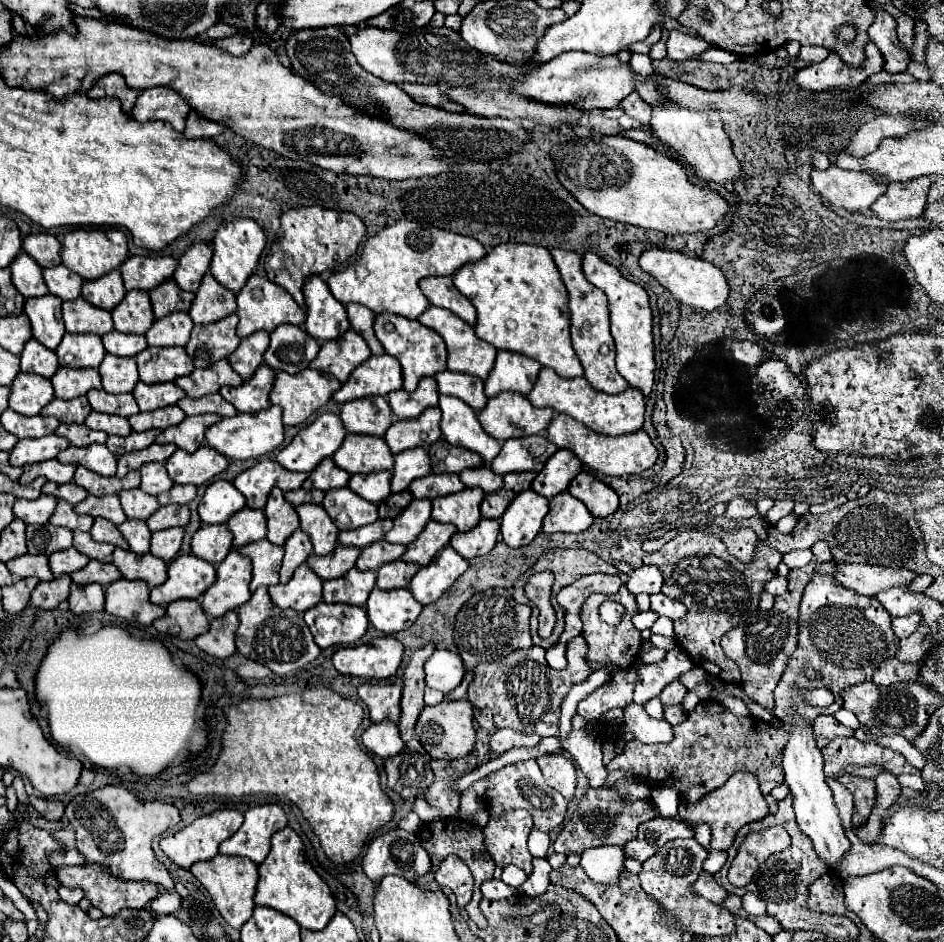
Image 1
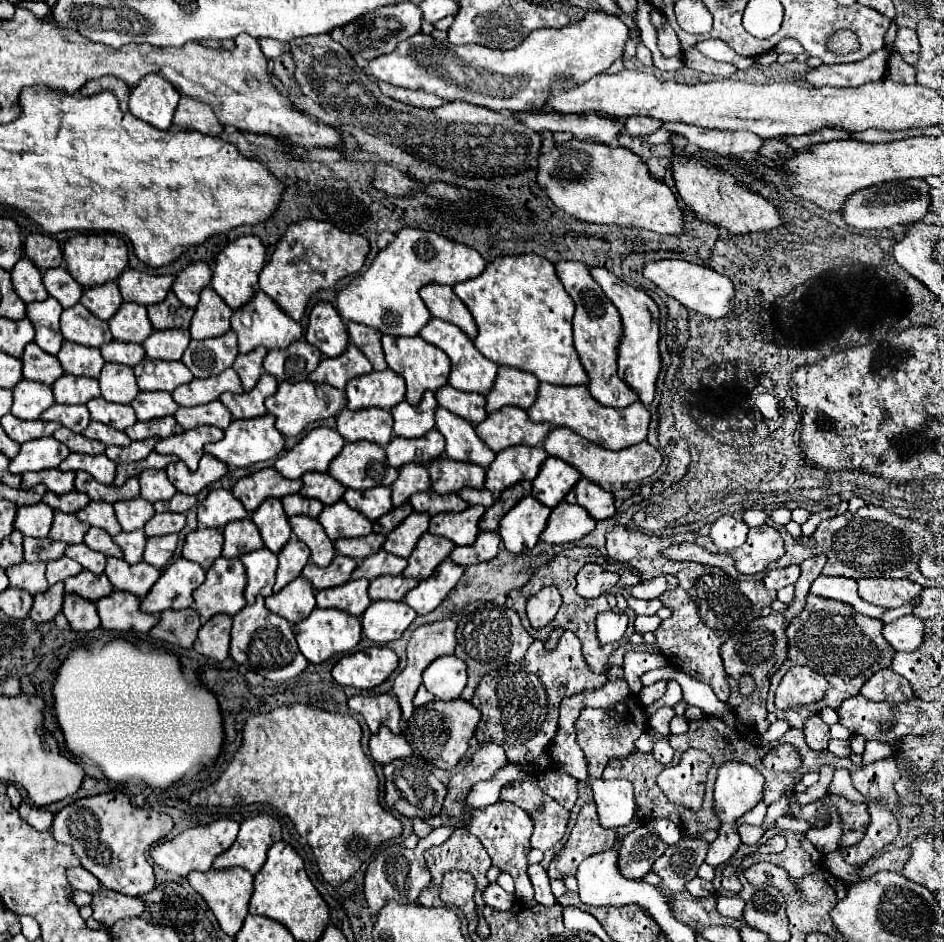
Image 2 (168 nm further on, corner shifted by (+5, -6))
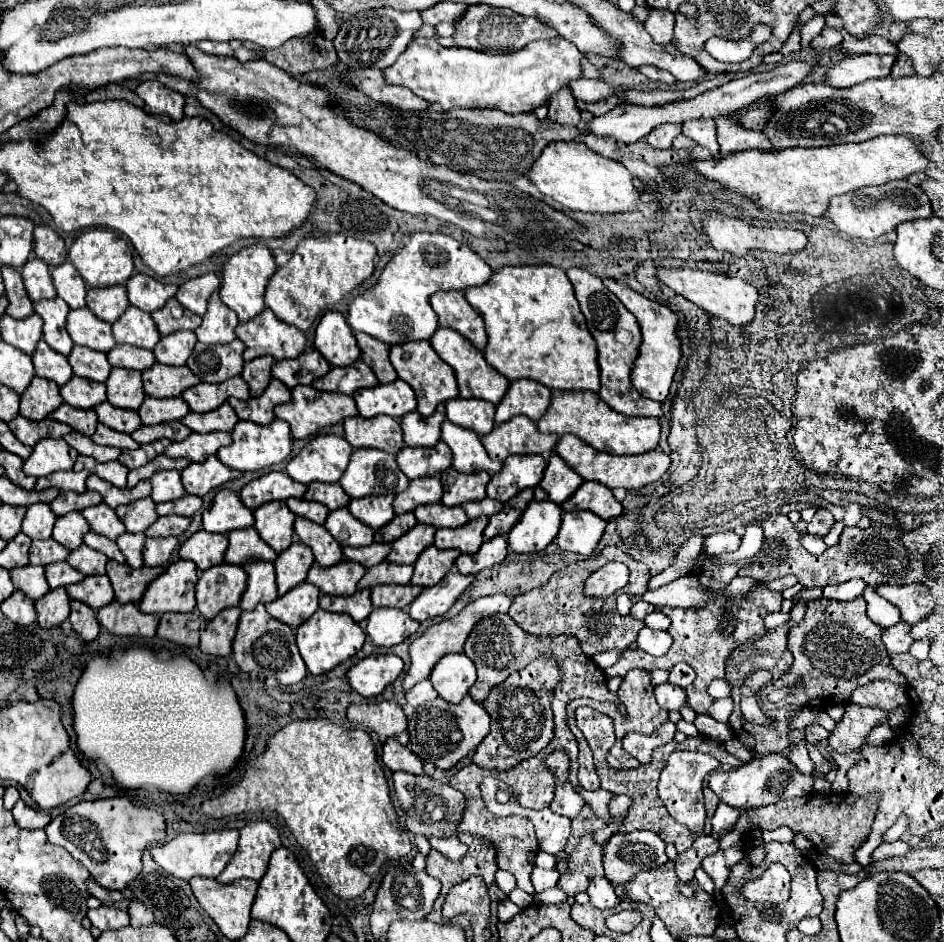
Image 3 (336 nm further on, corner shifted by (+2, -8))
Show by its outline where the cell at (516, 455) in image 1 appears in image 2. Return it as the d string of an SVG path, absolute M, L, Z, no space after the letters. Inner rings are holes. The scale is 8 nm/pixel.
M508 447L500 451L486 469L486 489L504 491L520 481L534 481L548 453L542 447Z

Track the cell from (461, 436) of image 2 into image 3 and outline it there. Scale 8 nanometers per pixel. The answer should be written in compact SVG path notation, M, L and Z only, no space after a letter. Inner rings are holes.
M445 419L441 423L441 439L451 447L453 467L457 471L461 473L487 471L489 475L495 475L501 469L501 463L493 461L485 453L485 447L481 445L481 437L475 431L469 431Z

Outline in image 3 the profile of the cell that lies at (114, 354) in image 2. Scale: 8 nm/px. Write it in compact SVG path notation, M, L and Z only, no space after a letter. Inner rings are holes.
M115 345L107 353L107 359L111 367L125 367L125 369L137 369L137 371L145 371L155 363L155 355L149 349L139 349L131 345Z

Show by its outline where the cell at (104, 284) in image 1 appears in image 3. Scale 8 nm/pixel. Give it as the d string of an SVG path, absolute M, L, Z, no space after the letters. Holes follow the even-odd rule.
M113 285L87 291L87 307L103 321L113 323L129 307L125 285Z

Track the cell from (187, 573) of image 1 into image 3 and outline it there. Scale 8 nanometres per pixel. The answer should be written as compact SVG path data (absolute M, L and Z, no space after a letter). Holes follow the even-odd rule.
M179 559L177 563L171 563L165 573L147 587L139 609L153 615L163 615L167 611L191 613L195 609L197 577L199 573L193 561Z

